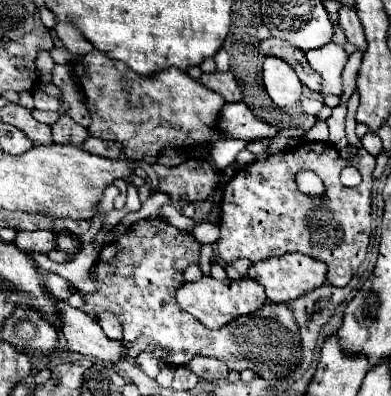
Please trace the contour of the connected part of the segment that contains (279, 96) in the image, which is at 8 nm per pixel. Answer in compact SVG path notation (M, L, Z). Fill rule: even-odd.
M276 57L264 61L264 87L276 105L294 105L302 95L302 83L294 69Z

